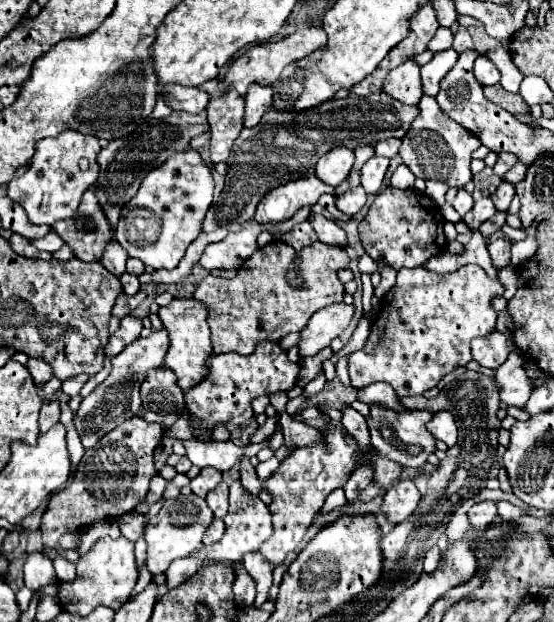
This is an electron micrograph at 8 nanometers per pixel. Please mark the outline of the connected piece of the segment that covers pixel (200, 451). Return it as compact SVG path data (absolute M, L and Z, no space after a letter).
M270 439L263 444L249 444L249 446L235 446L231 440L227 442L215 442L215 440L187 440L185 450L187 450L187 458L199 466L213 466L219 472L225 472L229 468L233 468L233 464L237 464L241 458L251 458L255 456L263 446L269 444Z

